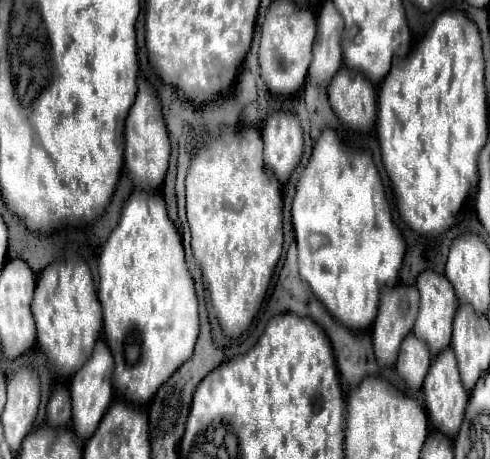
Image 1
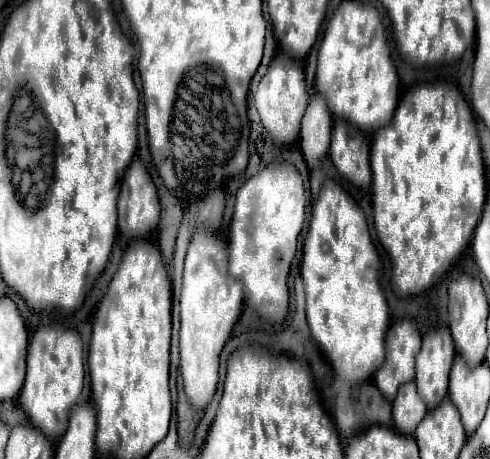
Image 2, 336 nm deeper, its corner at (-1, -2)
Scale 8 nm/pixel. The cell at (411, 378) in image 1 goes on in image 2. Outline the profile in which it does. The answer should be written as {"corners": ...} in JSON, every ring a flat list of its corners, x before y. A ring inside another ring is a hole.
{"corners":[[408,382,406,386,402,386,402,390,398,390,392,416,394,416,394,426,400,434,406,436,414,434,418,422,426,416,426,404,416,392,416,382]]}

